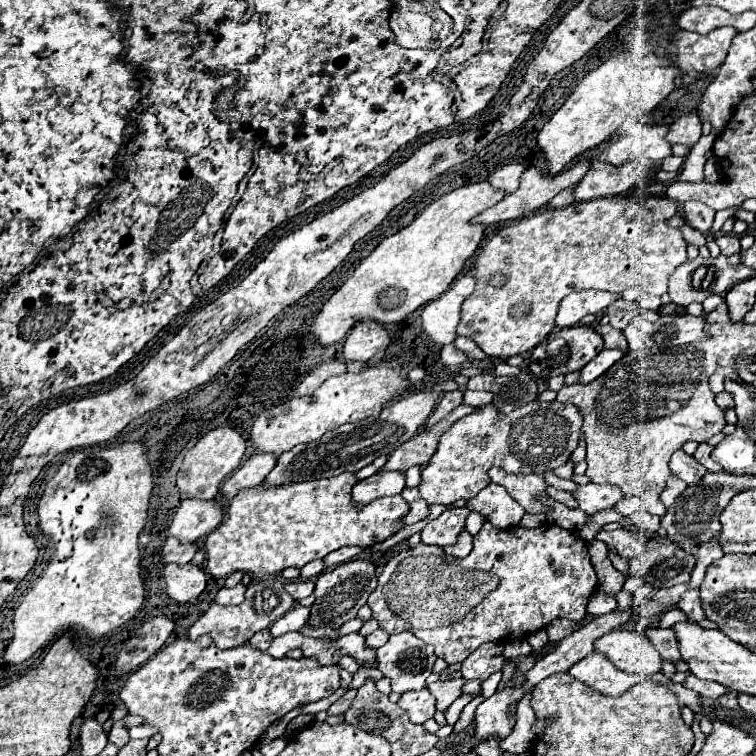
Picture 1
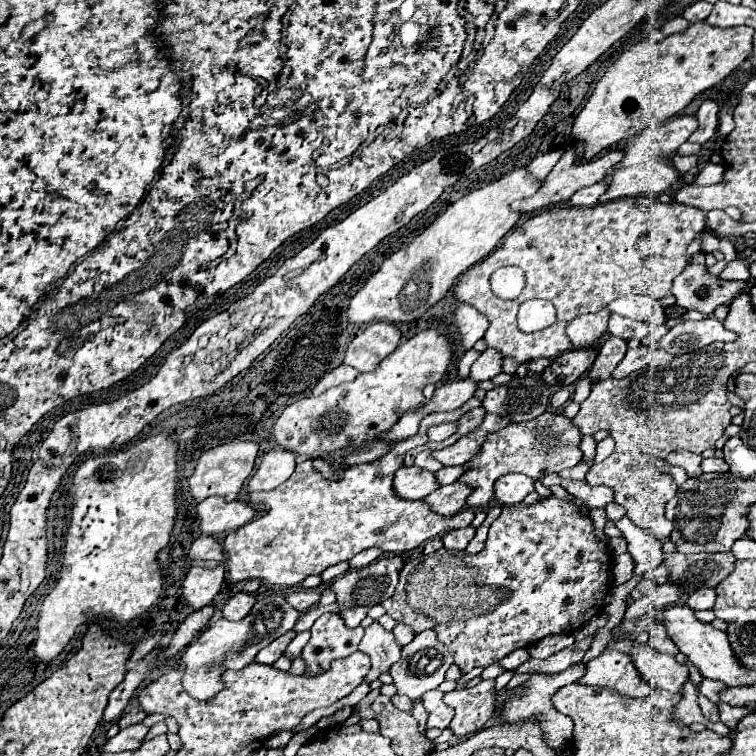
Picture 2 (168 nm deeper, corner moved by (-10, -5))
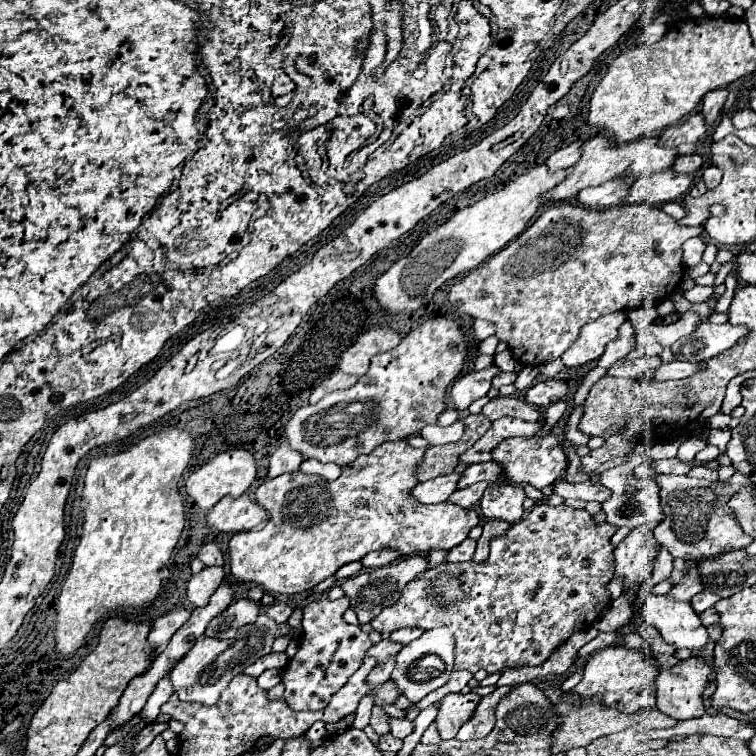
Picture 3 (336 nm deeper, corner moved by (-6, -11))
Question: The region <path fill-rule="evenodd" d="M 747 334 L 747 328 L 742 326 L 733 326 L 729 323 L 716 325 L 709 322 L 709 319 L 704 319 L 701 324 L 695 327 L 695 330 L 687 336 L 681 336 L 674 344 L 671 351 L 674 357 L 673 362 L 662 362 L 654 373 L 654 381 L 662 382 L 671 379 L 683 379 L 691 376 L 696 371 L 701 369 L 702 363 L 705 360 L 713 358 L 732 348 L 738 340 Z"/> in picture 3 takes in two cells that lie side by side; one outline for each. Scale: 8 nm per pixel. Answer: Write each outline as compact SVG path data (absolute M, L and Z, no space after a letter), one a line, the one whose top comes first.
M704 319L691 334L681 336L672 344L672 355L676 361L702 364L732 348L745 334L746 327L729 323L716 325Z
M686 361L662 362L654 373L654 381L662 382L671 379L683 379L691 376L701 369L701 363L689 363Z

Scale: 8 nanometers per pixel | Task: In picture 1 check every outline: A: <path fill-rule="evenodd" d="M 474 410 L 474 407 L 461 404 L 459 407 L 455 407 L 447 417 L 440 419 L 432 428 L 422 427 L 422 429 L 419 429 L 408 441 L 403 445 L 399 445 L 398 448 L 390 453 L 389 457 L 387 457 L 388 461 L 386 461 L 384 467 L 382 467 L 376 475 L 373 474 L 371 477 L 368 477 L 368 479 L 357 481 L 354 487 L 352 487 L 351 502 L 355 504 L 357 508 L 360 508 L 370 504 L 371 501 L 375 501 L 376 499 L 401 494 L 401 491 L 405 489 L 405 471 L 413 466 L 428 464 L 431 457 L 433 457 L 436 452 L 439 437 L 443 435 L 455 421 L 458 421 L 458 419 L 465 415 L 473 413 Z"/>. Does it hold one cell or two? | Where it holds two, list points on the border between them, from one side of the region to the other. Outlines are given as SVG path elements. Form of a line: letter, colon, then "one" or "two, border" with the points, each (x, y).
A: two, border (404, 472), (390, 470), (377, 473)

